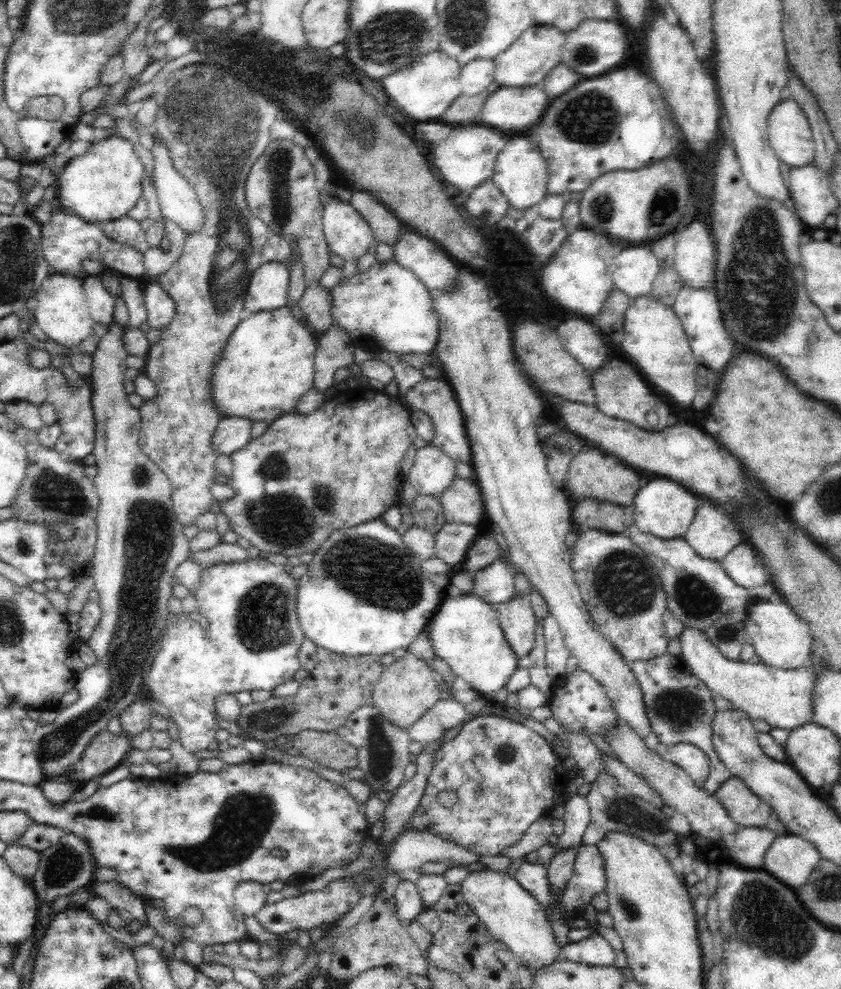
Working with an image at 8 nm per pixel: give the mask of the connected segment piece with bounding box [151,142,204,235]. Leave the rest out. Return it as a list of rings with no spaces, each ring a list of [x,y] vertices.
[[[155,143],[151,150],[154,160],[154,182],[153,186],[157,192],[157,201],[159,202],[162,217],[166,220],[175,222],[182,232],[187,235],[197,233],[203,229],[204,208],[198,200],[196,191],[192,185],[184,178],[172,165],[170,153],[165,143]]]

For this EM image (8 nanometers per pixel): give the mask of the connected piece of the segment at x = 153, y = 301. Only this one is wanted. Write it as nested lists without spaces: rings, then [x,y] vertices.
[[[148,279],[143,291],[148,324],[156,330],[165,329],[176,314],[174,299],[153,279]]]

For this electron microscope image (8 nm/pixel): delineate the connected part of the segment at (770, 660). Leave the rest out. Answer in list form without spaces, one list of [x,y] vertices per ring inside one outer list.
[[[755,600],[747,605],[747,617],[744,621],[748,641],[762,663],[786,670],[794,670],[808,664],[813,647],[813,636],[807,622],[804,622],[785,601]]]

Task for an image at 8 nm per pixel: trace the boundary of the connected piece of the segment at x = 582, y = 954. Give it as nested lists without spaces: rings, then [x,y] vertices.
[[[591,934],[580,942],[569,942],[564,947],[564,958],[578,964],[612,966],[616,960],[616,953],[604,937]]]

